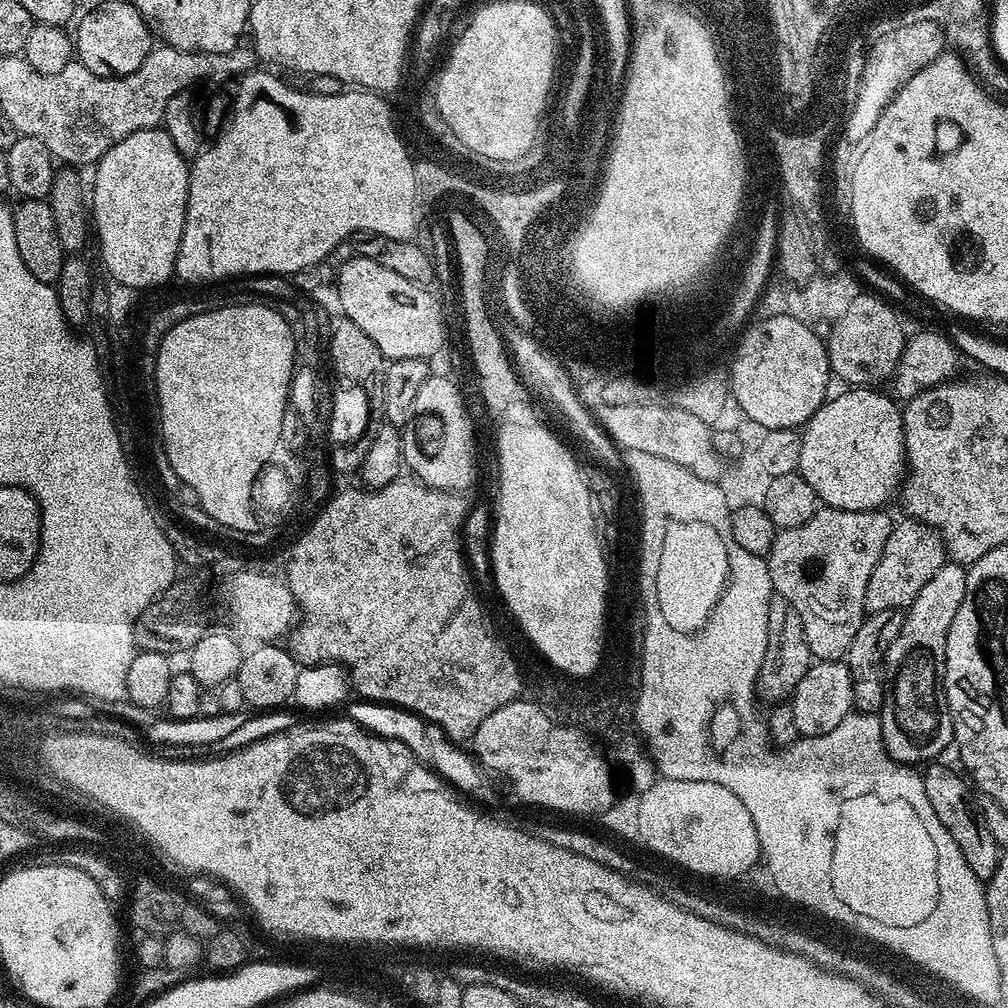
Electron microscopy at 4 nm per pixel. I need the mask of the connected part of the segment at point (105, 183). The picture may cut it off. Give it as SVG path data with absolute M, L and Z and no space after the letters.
M157 126L147 128L146 130L138 130L134 134L130 134L126 138L122 138L122 142L118 142L114 146L110 146L110 150L106 150L106 154L94 165L96 177L93 178L92 184L90 180L90 220L94 225L94 236L100 239L100 260L104 263L104 268L109 272L111 279L131 290L138 288L156 288L159 284L164 284L168 279L173 279L176 270L176 259L178 258L178 250L182 242L182 234L184 233L184 223L186 222L186 206L188 205L188 173L190 171L189 161L178 150L178 146L174 146L174 142L170 142L170 134L164 131L163 127Z

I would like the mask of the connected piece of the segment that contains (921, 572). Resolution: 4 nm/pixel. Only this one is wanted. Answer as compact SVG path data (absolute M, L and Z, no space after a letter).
M904 518L904 521L893 523L890 538L886 538L886 546L878 566L874 566L874 574L870 574L870 582L866 582L866 598L864 611L871 614L882 610L908 609L918 598L918 590L942 570L946 563L946 553L942 538L930 526L921 520Z

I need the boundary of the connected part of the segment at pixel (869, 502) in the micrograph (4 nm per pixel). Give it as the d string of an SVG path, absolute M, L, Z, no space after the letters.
M852 388L841 396L833 395L803 425L801 436L800 476L810 482L821 505L838 510L874 512L885 507L892 495L899 493L906 475L904 458L904 413L891 395L872 388Z

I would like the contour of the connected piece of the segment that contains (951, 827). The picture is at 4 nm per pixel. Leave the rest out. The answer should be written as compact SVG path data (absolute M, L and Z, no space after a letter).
M932 762L923 769L926 798L930 798L930 806L934 806L934 814L938 814L938 822L942 822L950 838L958 842L958 850L962 850L962 858L966 858L966 866L974 870L980 881L986 882L998 866L1002 855L1001 849L997 847L993 835L981 820L981 812L976 805L976 796L969 781L959 771L956 773L954 769L940 763L944 762Z

